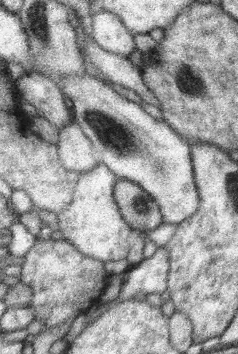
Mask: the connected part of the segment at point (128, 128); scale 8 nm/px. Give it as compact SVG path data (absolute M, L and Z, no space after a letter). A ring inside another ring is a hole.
M71 74L61 78L59 84L71 101L76 120L95 143L103 164L108 164L120 178L143 185L161 206L165 222L180 225L197 214L202 196L196 179L193 145L169 124L169 119L157 120L139 102L125 98L112 85L91 74Z

